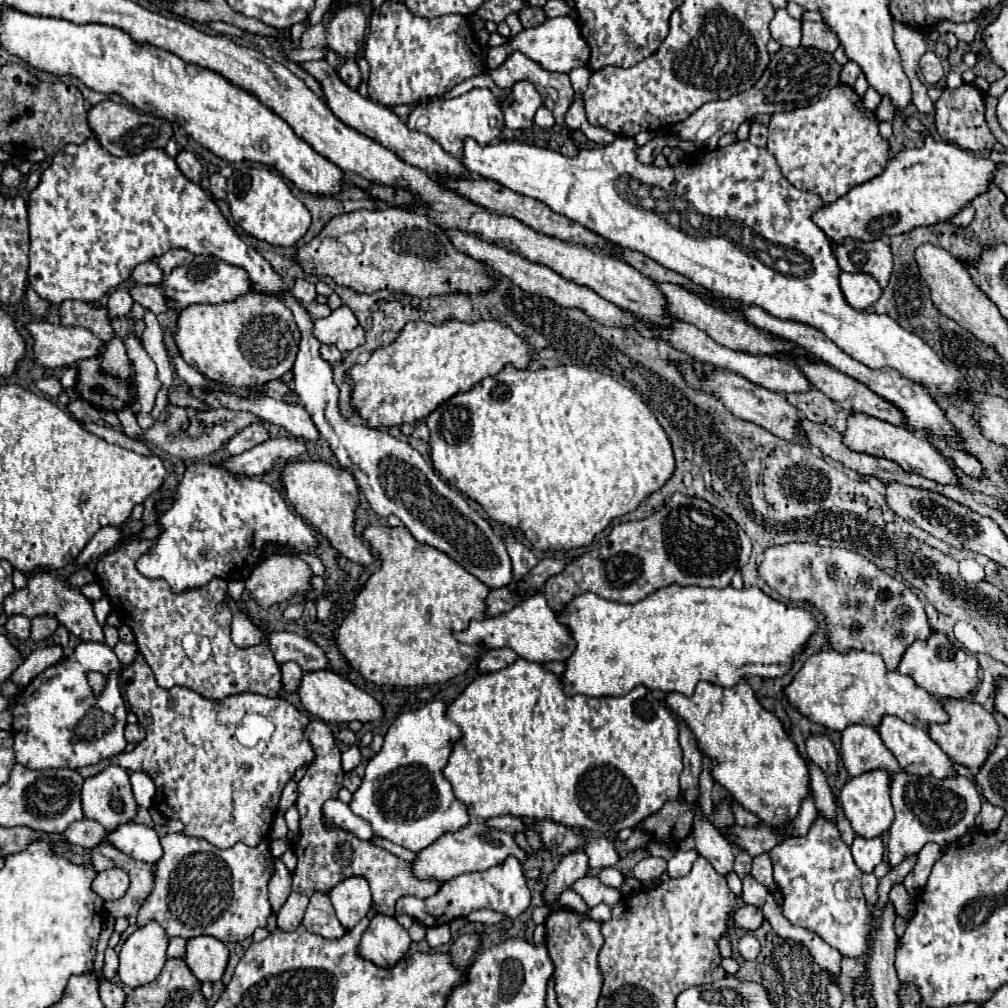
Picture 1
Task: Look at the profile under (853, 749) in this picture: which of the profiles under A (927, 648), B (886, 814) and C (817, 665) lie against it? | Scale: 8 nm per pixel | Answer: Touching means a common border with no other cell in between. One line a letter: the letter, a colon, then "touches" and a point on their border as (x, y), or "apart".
A: apart
B: touches (872, 769)
C: touches (856, 723)

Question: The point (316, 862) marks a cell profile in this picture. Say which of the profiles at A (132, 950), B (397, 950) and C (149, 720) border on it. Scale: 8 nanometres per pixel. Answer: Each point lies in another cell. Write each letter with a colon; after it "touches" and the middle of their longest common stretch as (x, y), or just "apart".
A: apart
B: touches (385, 915)
C: touches (309, 743)

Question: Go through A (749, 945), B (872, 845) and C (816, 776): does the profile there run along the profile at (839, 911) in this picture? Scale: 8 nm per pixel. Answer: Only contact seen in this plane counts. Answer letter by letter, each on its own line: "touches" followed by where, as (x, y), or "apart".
A: apart
B: touches (854, 861)
C: touches (826, 817)

